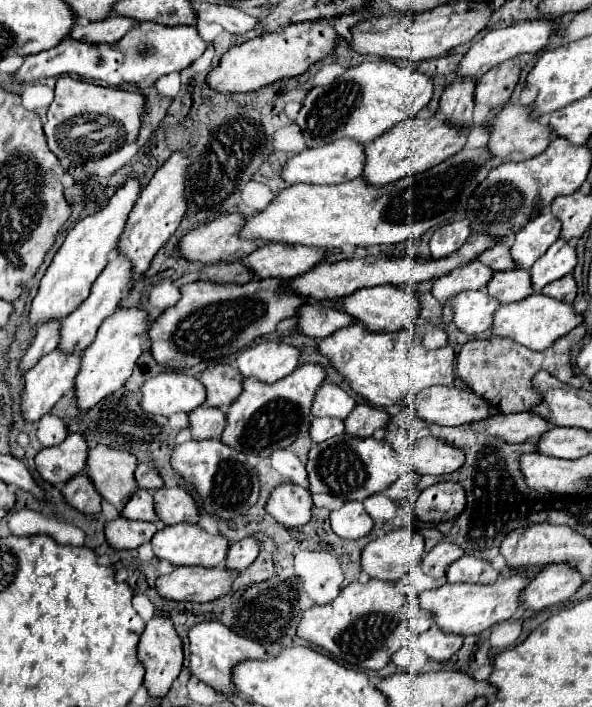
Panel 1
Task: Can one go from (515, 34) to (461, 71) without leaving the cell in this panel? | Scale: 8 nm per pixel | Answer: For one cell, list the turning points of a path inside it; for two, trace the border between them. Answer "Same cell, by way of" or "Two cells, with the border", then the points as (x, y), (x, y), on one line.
Same cell, by way of (513, 33)

